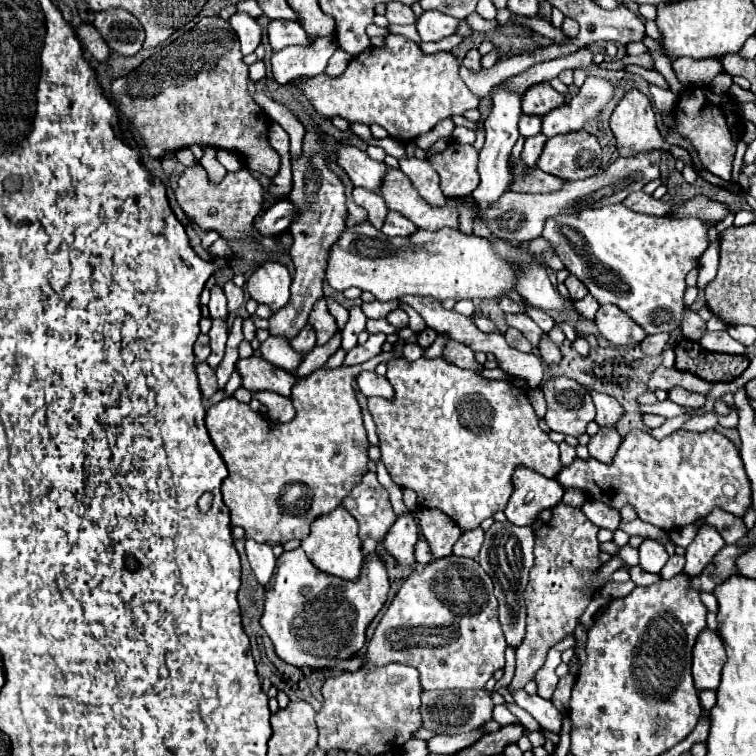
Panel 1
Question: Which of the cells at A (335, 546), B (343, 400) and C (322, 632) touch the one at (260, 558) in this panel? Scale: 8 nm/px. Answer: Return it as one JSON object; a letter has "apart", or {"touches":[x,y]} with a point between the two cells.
{"A":"apart","B":{"touches":[259,541]},"C":{"touches":[273,573]}}

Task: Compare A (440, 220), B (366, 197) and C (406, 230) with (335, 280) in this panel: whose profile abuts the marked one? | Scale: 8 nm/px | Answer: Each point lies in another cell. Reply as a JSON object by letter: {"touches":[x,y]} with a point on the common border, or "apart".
{"A":{"touches":[438,229]},"B":{"touches":[373,225]},"C":{"touches":[397,236]}}

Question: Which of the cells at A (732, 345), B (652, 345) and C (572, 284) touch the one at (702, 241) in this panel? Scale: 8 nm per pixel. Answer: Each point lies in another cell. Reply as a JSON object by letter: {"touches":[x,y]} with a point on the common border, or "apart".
{"A":"apart","B":{"touches":[658,333]},"C":{"touches":[580,281]}}

